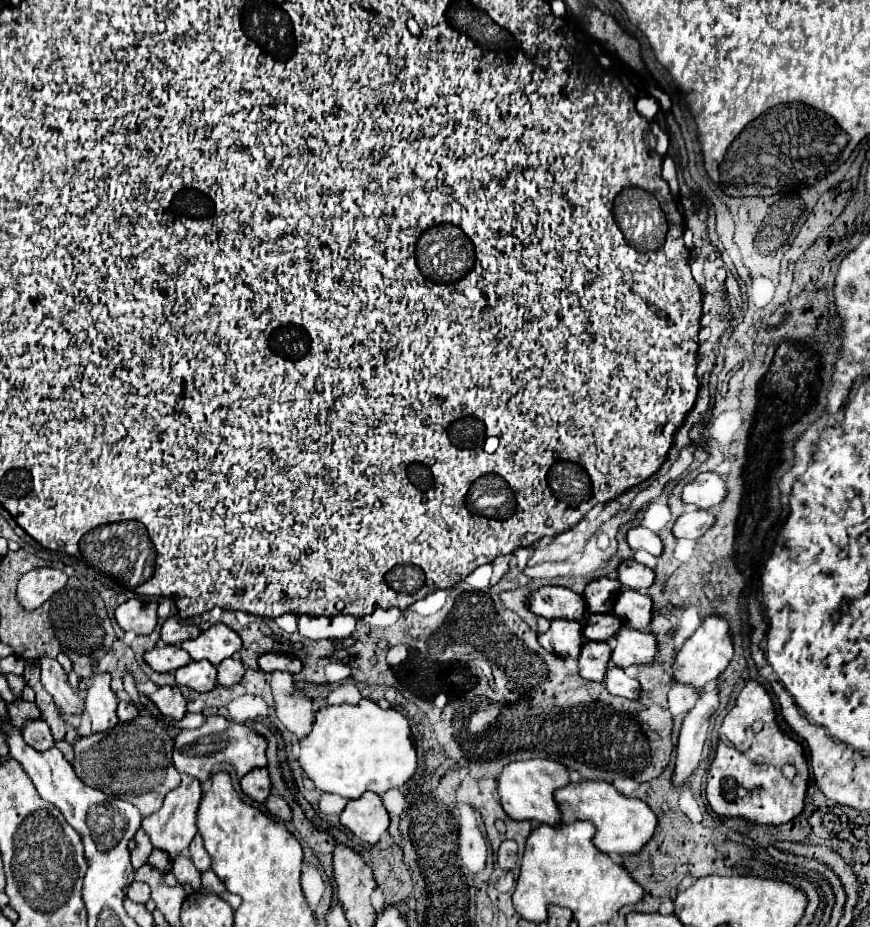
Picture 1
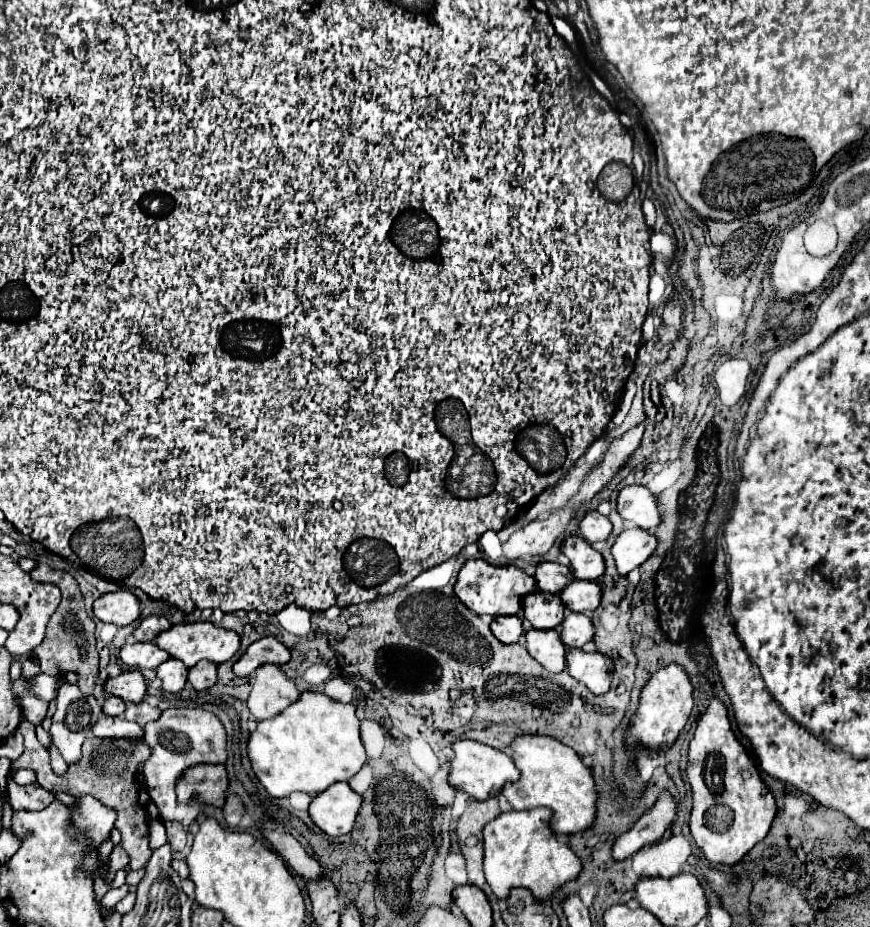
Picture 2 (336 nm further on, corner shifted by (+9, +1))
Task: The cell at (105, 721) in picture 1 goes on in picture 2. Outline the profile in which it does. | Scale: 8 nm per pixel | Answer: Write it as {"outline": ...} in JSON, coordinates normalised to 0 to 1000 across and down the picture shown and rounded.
{"outline":[[[117,773],[108,782],[108,793],[115,797],[149,797],[149,799],[163,799],[166,789],[159,780],[149,780],[143,773]]]}

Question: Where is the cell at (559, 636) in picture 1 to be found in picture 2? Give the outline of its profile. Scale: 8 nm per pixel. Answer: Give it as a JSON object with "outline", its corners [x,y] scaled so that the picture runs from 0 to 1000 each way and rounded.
{"outline":[[[584,663],[584,666],[572,666],[563,672],[563,681],[568,683],[568,687],[572,687],[572,691],[577,694],[595,694],[595,689],[600,687],[602,679],[600,679],[600,668],[595,663]]]}

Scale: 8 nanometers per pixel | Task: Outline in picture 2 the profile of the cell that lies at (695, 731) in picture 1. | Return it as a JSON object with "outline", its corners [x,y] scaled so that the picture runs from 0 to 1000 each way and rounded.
{"outline":[[[763,853],[752,866],[752,871],[745,877],[740,877],[726,890],[724,896],[720,896],[706,907],[706,914],[703,914],[706,929],[717,929],[726,924],[731,918],[736,918],[738,914],[756,909],[763,896],[775,886],[775,879],[777,879],[777,864],[768,853]]]}

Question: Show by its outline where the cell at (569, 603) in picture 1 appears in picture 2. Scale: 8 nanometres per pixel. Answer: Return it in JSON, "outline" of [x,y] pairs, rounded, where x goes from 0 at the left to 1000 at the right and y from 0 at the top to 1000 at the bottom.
{"outline":[[[538,603],[522,629],[522,640],[524,644],[540,655],[547,663],[595,663],[600,657],[600,646],[607,640],[616,638],[616,627],[605,620],[600,614],[593,609],[563,609],[556,603]]]}

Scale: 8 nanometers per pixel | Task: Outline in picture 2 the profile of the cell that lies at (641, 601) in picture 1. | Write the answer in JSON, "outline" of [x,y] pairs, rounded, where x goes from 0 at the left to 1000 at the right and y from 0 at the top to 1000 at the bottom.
{"outline":[[[657,627],[644,638],[644,646],[651,657],[660,661],[674,661],[690,653],[692,638],[683,627]]]}

